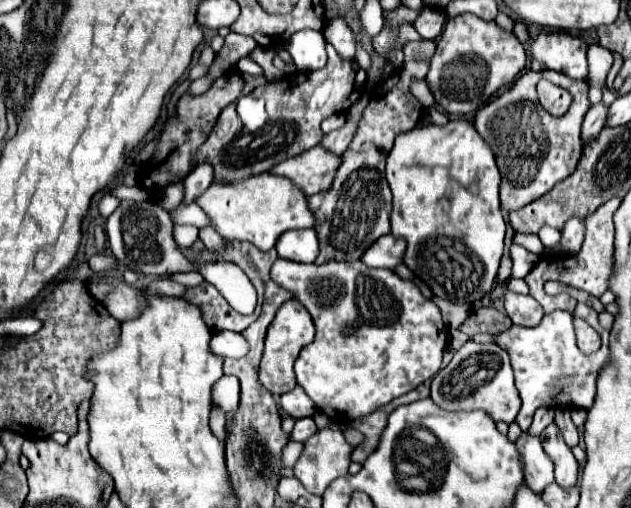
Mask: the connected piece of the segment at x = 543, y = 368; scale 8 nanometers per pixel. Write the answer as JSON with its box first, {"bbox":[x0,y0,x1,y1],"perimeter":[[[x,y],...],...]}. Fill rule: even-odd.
{"bbox":[496,304,610,430],"perimeter":[[[578,304],[576,312],[586,312],[586,320],[592,328],[602,336],[602,348],[594,354],[582,354],[576,344],[576,332],[572,326],[572,318],[564,310],[554,310],[544,314],[542,322],[534,328],[510,326],[506,332],[496,334],[496,344],[502,346],[510,354],[510,362],[514,368],[516,388],[522,398],[522,408],[516,416],[516,422],[522,430],[528,430],[532,424],[532,416],[538,408],[584,408],[588,410],[596,398],[596,380],[598,372],[610,362],[610,330],[602,328],[598,322],[598,312],[588,304]]]}

